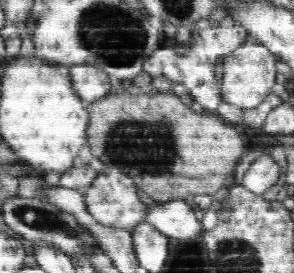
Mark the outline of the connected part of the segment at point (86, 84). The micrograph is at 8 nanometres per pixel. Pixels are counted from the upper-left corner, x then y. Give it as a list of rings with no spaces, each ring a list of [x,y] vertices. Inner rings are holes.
[[[92,64],[74,65],[70,66],[70,72],[72,86],[86,108],[92,101],[107,95],[106,87],[110,87],[110,77],[99,67]]]

